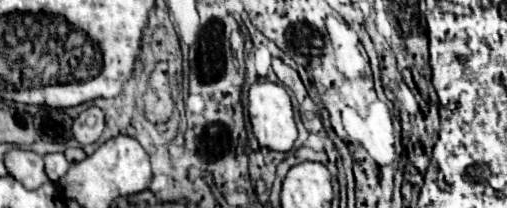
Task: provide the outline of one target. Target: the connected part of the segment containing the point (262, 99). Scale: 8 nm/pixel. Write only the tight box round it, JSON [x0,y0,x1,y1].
[249,82,297,152]

